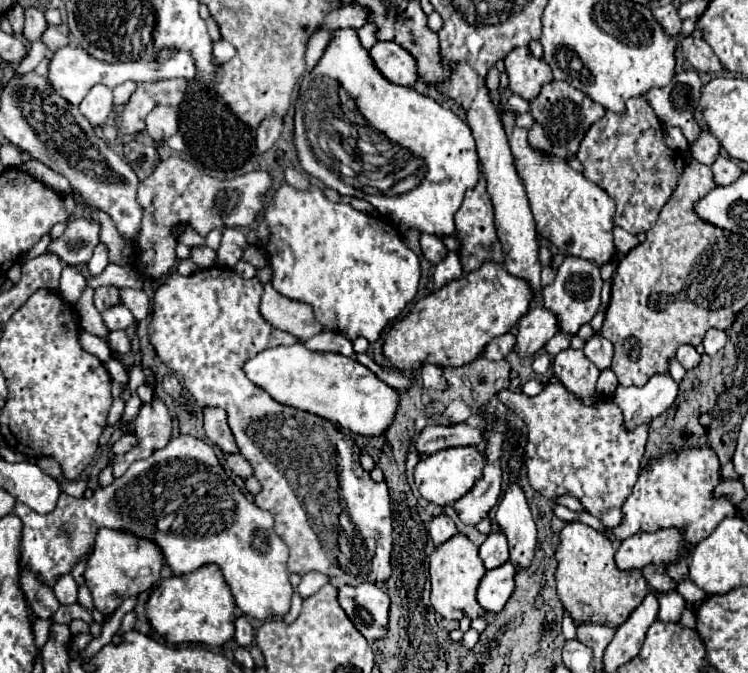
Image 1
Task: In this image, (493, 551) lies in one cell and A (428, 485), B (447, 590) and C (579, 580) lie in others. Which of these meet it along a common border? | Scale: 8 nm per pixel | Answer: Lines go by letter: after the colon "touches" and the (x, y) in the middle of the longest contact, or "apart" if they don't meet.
A: apart
B: touches (481, 559)
C: apart

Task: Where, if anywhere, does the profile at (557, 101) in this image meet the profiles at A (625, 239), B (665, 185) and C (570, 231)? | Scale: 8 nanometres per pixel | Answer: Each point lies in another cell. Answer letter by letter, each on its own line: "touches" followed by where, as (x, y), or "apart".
A: apart
B: touches (586, 132)
C: touches (543, 153)

